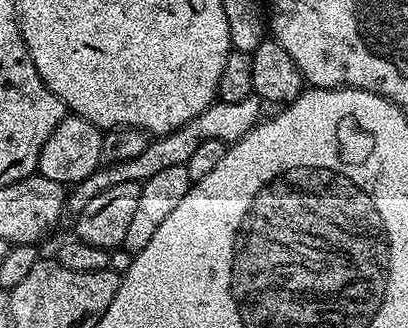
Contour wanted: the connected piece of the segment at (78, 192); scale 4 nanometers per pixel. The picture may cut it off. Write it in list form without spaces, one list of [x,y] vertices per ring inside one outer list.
[[[255,95],[242,98],[242,102],[213,102],[206,110],[202,110],[202,114],[198,114],[198,118],[190,118],[190,122],[186,122],[186,126],[165,136],[149,139],[146,150],[142,150],[142,154],[138,154],[126,162],[104,164],[94,174],[90,174],[90,178],[75,185],[66,196],[67,211],[72,214],[82,211],[99,192],[110,190],[110,186],[118,186],[122,182],[140,184],[154,178],[154,174],[158,174],[158,170],[166,170],[166,166],[187,164],[190,154],[194,154],[194,150],[198,150],[198,146],[203,140],[220,140],[229,146],[235,144],[251,128],[256,127],[258,123],[256,104],[258,105],[258,100]]]

